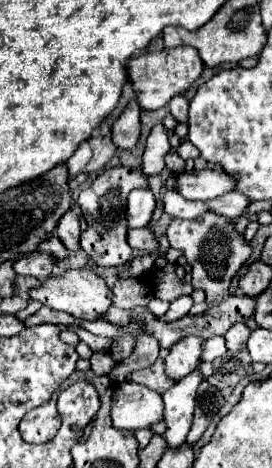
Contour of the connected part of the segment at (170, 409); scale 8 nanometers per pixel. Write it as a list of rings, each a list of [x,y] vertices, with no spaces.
[[[194,370],[190,376],[178,380],[174,388],[162,394],[164,398],[164,424],[166,432],[162,434],[166,448],[178,448],[186,442],[186,434],[192,426],[192,414],[194,414],[194,396],[198,390],[198,384],[202,382],[202,376],[198,370]]]

